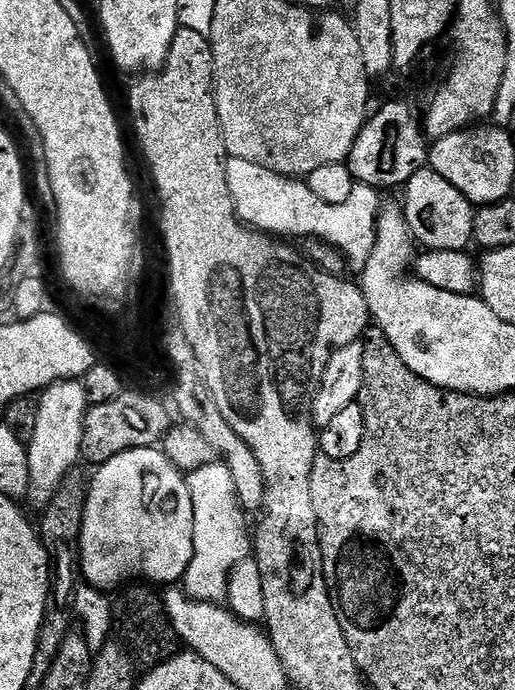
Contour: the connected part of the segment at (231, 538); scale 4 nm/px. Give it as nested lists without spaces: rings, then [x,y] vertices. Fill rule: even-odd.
[[[196,469],[185,477],[194,507],[194,558],[187,567],[182,588],[198,601],[218,604],[227,599],[229,574],[238,562],[251,557],[254,544],[246,528],[247,515],[238,502],[234,478],[228,469],[214,469]]]

